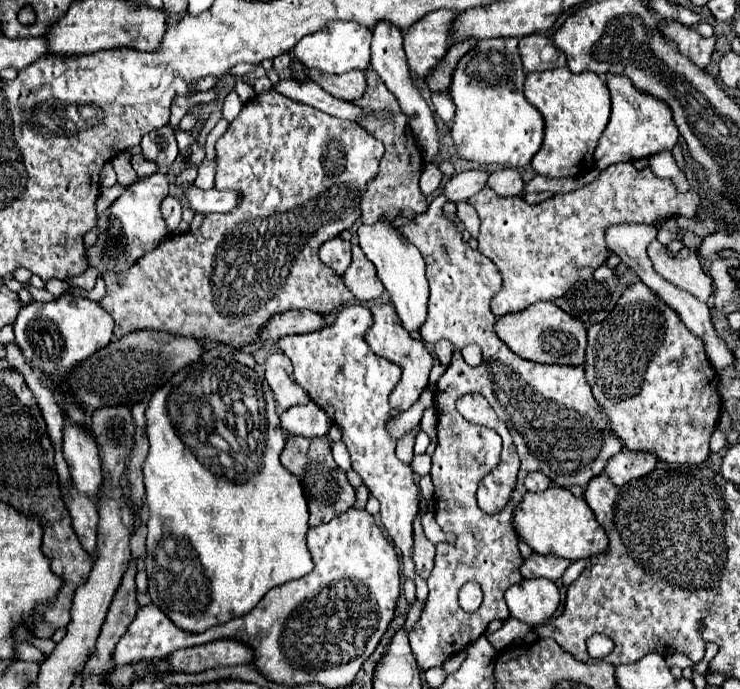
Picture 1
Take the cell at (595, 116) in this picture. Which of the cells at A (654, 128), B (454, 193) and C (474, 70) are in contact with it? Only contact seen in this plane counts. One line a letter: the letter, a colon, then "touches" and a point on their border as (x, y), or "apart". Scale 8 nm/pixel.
A: touches (607, 123)
B: apart
C: touches (539, 112)

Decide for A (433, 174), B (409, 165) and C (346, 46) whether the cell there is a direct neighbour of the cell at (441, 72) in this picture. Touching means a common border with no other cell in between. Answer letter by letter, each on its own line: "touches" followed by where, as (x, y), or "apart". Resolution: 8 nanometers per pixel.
A: apart
B: apart
C: apart

